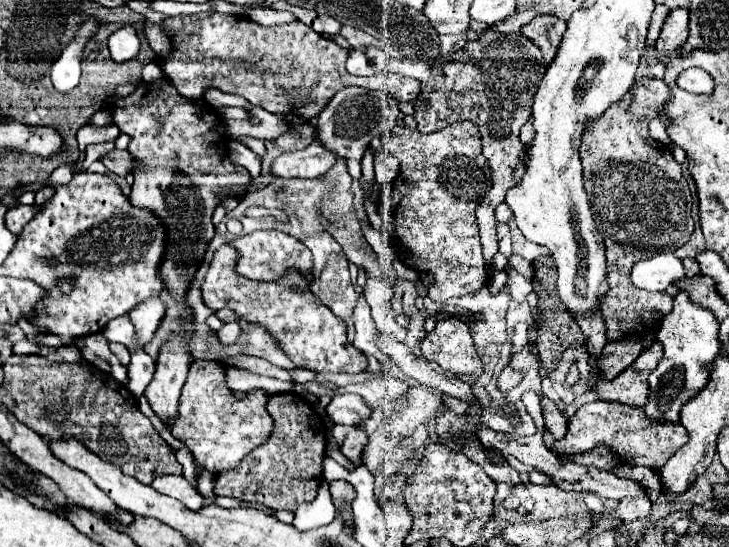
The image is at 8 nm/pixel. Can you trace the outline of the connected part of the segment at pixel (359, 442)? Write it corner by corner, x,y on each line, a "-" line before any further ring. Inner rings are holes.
353,427
353,429
347,433
347,437
345,437
345,441
341,443
339,449
341,449
343,457
349,459
349,461
353,463
353,467
357,469
357,467
365,465
365,461
363,461
363,449
365,449
367,443
369,443
367,433
365,433
361,427

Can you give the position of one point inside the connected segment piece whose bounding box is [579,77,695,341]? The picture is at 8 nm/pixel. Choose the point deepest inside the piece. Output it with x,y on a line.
642,204

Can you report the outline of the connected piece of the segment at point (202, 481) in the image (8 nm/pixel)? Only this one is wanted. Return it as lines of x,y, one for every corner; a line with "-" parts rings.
201,471
201,475
199,475
199,481
197,481
197,489
203,493
203,497
207,499
207,501
211,501
211,503
215,503
215,495
213,495
213,483
215,483
215,475
213,473
209,473
209,471

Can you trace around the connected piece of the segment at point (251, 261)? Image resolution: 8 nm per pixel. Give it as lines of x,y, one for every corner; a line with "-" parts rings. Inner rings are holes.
257,231
245,237
235,237
229,241
231,245
235,245
241,253
239,263
237,263
237,271
243,277
255,279
255,281
271,281
271,279
279,279
289,267
295,267
299,271
303,271
303,275
311,281
311,251
295,237
281,233
281,231

